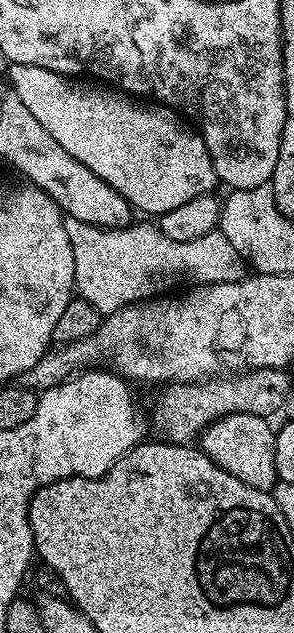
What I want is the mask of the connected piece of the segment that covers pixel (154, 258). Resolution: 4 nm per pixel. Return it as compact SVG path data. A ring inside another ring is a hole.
M64 218L65 233L69 245L73 245L73 277L75 278L74 294L83 299L100 316L112 315L122 307L134 304L139 290L150 281L154 275L188 275L191 279L199 279L200 284L239 283L247 278L249 264L235 249L232 242L219 229L205 233L205 237L197 237L197 241L173 241L165 237L165 233L158 226L143 223L140 227L128 225L126 227L94 227L85 221Z

